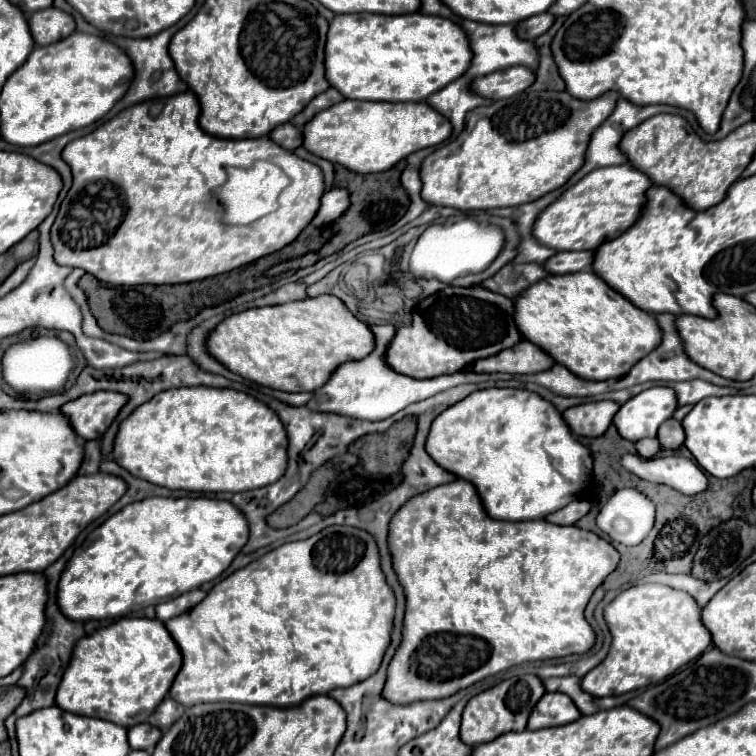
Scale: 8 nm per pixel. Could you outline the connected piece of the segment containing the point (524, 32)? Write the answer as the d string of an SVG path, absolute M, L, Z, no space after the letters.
M541 13L537 17L529 17L521 23L517 23L517 35L523 39L537 39L553 25L553 21L555 21L555 17L551 13Z

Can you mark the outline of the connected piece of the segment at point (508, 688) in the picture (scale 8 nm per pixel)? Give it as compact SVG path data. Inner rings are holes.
M519 675L519 677L505 679L499 685L471 697L463 709L461 741L465 741L469 747L477 747L493 741L503 733L523 731L531 711L535 709L535 703L541 699L543 693L545 693L545 687L537 675Z

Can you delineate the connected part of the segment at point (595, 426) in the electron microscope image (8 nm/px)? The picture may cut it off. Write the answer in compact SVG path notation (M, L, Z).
M593 401L563 411L563 417L571 431L579 437L599 437L613 423L613 417L621 405L615 401Z

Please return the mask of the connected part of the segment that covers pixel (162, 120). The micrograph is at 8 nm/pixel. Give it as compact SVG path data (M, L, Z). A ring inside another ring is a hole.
M191 91L185 93L177 93L175 97L165 97L165 99L151 99L139 105L133 105L125 111L121 111L117 117L113 117L111 121L107 121L105 125L101 125L99 129L95 129L93 133L69 143L63 151L63 159L69 163L71 171L73 171L73 187L69 189L65 201L61 203L61 211L55 219L55 225L51 229L51 243L55 247L55 261L59 265L69 265L69 267L81 267L87 273L91 273L93 277L97 277L99 281L105 281L109 285L175 285L175 283L191 283L191 281L201 281L207 277L215 277L227 271L233 271L237 267L243 267L251 261L257 261L265 255L271 255L279 249L283 249L285 245L289 245L291 241L295 241L299 237L299 233L305 229L305 225L311 223L311 219L315 217L319 205L321 205L321 195L325 193L325 183L323 183L323 173L317 165L299 159L297 155L293 155L287 149L281 149L279 145L275 145L269 137L257 137L257 139L221 139L221 137L213 137L209 133L205 133L199 127L199 101L197 95ZM257 159L269 159L275 165L279 165L281 169L285 169L285 173L291 179L289 189L285 189L285 193L281 193L281 207L273 213L269 213L267 217L257 219L251 225L243 225L243 227L235 227L235 225L223 225L219 221L217 215L217 205L213 201L211 191L219 185L225 183L225 167L249 167L253 161Z

